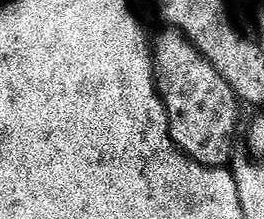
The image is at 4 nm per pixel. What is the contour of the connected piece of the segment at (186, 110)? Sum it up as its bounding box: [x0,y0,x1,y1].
[152,28,240,167]

